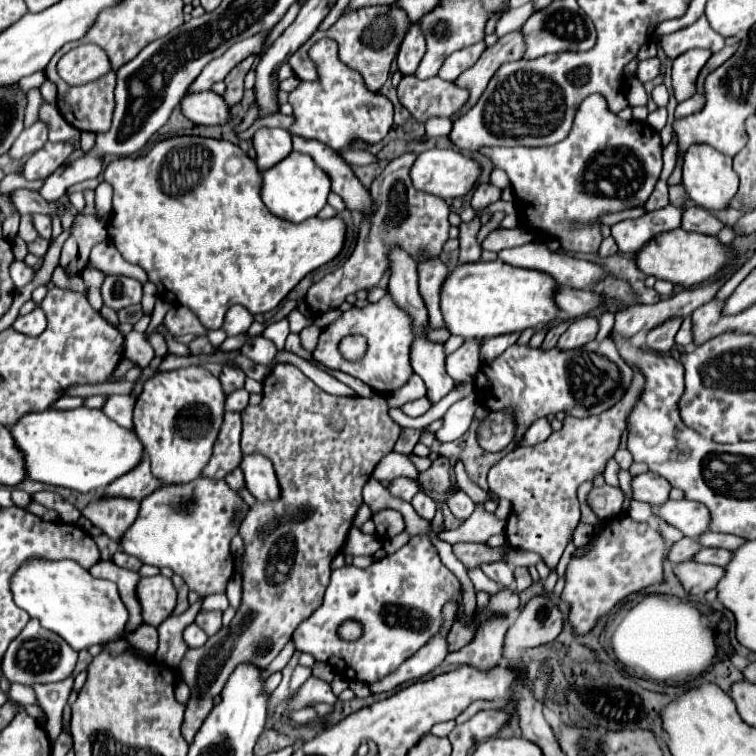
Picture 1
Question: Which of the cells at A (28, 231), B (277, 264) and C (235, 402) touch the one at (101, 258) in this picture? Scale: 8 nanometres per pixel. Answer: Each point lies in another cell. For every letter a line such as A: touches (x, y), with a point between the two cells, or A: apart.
A: apart
B: touches (127, 260)
C: apart

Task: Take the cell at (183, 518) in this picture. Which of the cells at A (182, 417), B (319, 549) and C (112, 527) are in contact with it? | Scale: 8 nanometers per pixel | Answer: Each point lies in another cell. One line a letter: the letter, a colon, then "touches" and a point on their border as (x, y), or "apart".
A: touches (181, 483)
B: touches (243, 519)
C: touches (132, 523)

